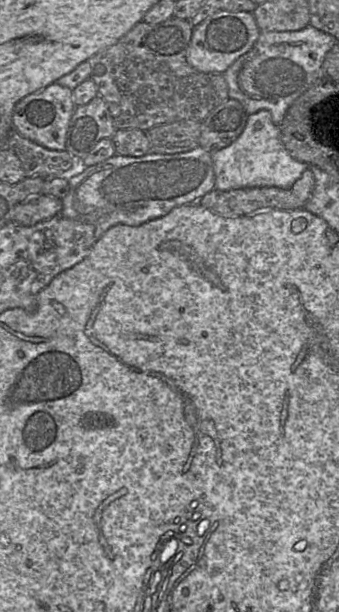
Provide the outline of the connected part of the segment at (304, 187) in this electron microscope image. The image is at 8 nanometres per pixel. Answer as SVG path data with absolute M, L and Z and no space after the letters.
M307 169L289 189L279 187L252 187L228 191L214 189L202 196L196 203L223 217L244 216L261 209L297 209L302 208L310 199L314 184L314 175L310 169Z

